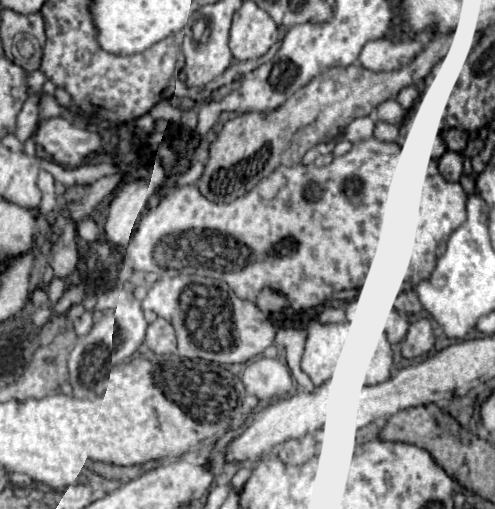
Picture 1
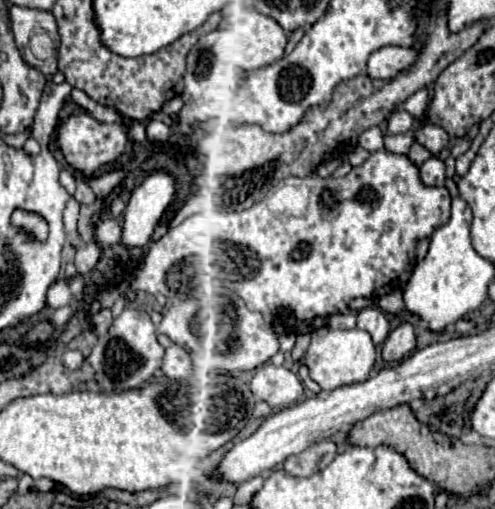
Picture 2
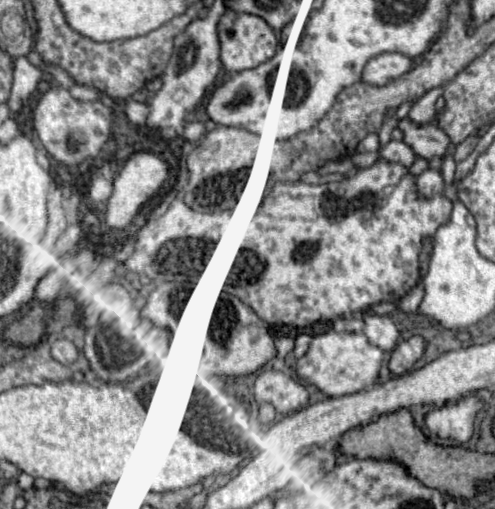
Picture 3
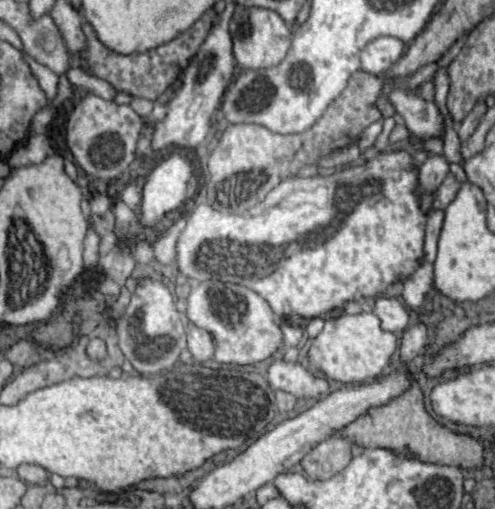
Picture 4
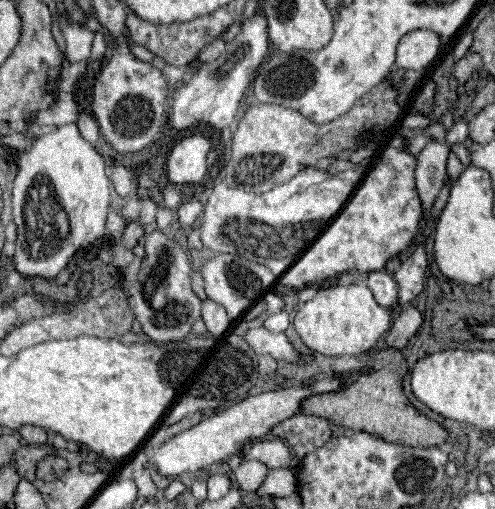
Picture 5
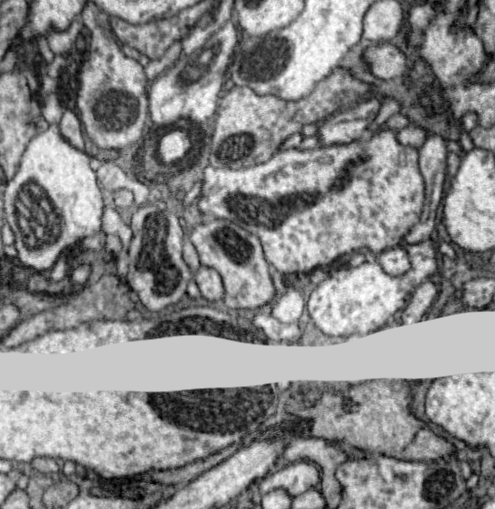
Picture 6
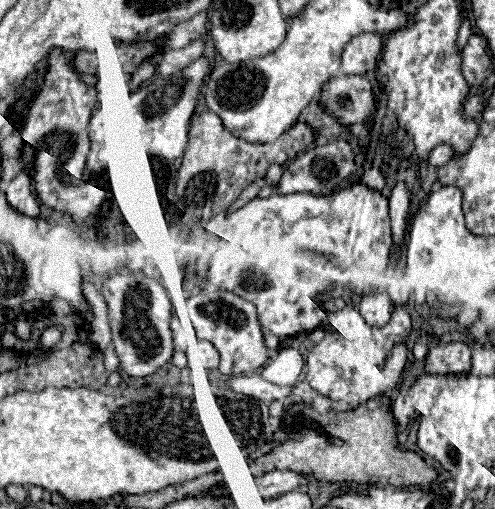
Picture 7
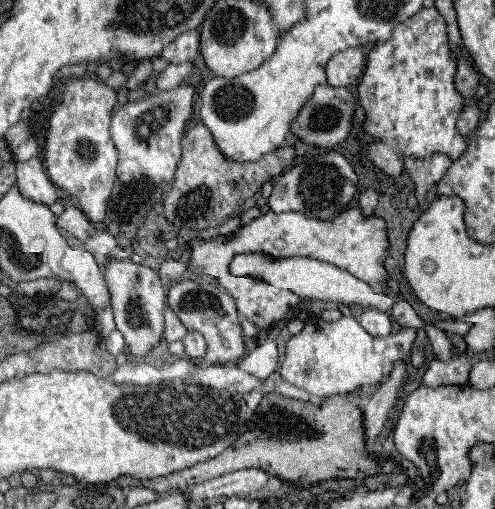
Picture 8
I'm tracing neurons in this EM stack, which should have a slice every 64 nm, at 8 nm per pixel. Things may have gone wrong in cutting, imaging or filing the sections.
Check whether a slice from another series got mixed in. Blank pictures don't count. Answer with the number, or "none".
none

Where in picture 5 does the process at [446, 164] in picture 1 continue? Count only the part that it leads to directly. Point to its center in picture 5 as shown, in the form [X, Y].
[431, 173]

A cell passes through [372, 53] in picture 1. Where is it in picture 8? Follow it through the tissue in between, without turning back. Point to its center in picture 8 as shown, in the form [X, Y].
[345, 70]

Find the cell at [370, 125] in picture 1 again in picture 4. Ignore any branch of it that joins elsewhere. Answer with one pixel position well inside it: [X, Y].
[373, 132]

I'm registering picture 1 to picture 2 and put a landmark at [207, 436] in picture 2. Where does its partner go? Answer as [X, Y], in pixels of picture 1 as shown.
[199, 427]

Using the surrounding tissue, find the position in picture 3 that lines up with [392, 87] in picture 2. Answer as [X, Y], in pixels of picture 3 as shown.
[396, 93]

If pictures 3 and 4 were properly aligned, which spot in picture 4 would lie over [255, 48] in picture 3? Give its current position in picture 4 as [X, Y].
[269, 44]

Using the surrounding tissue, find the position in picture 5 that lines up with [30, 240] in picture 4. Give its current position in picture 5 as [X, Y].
[50, 199]

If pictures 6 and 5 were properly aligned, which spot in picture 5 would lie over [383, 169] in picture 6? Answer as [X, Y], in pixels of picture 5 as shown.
[375, 182]

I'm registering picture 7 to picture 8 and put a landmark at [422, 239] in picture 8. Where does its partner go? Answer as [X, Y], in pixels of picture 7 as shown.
[422, 226]

